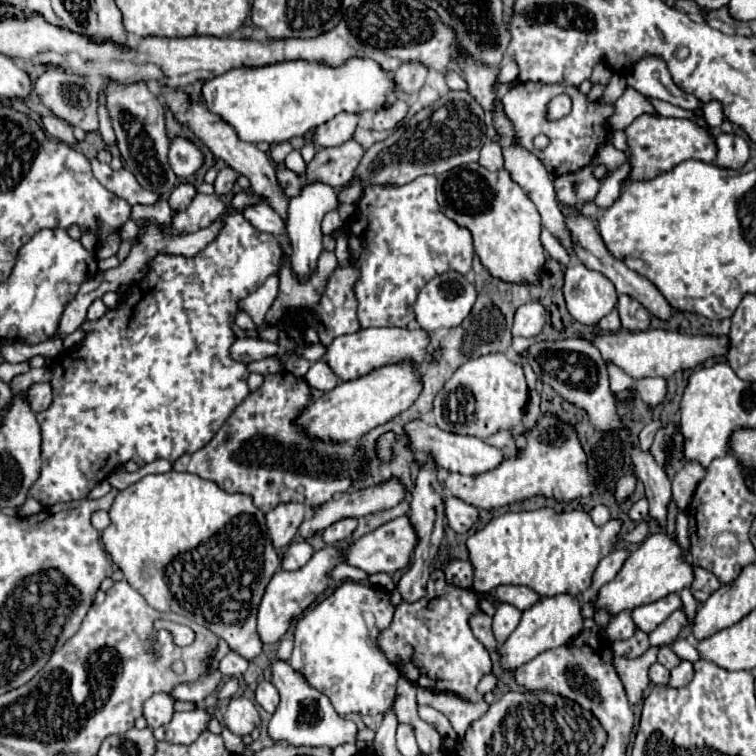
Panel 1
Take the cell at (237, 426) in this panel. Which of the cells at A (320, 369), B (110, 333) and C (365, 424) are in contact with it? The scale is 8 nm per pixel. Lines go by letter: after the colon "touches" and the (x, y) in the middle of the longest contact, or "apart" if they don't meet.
A: touches (307, 382)
B: touches (214, 434)
C: touches (316, 436)

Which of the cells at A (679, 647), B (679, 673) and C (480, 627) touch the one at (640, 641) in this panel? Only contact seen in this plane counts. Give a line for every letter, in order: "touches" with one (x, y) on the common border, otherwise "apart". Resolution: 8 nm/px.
A: apart
B: apart
C: apart

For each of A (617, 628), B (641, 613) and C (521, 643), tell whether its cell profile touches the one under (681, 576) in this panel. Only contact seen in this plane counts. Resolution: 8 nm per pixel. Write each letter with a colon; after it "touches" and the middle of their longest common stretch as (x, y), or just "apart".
A: touches (620, 612)
B: touches (655, 600)
C: touches (580, 611)

